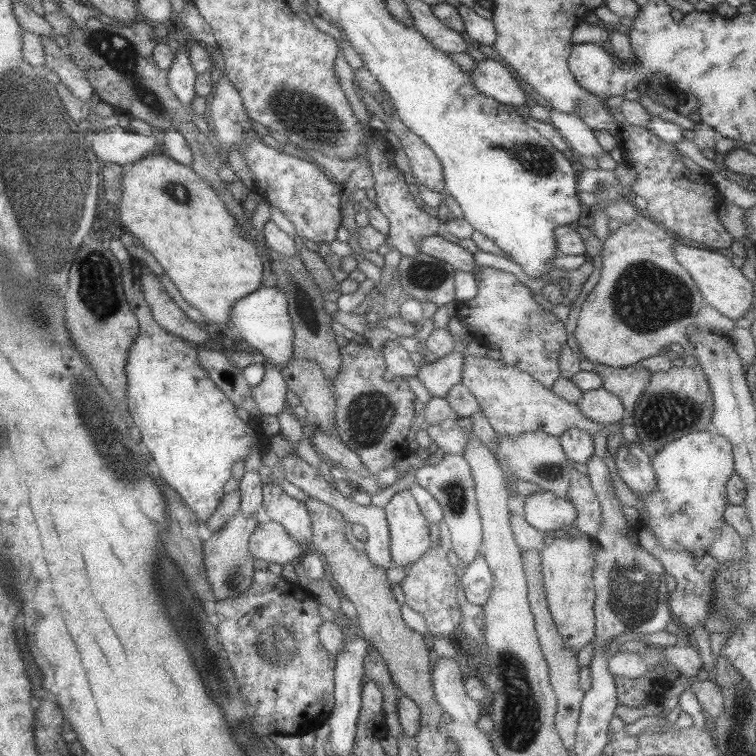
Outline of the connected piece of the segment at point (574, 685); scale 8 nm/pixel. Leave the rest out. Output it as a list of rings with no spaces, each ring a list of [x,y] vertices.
[[[521,551],[521,558],[525,580],[527,581],[527,600],[530,604],[530,611],[534,616],[534,629],[536,630],[542,655],[546,660],[549,684],[556,696],[554,727],[559,738],[562,740],[562,745],[570,752],[575,742],[580,706],[584,695],[584,692],[579,688],[578,683],[578,670],[580,669],[580,666],[577,664],[574,652],[564,645],[563,639],[557,632],[555,623],[548,611],[543,577],[541,577],[541,566],[540,562],[538,562],[538,551]]]

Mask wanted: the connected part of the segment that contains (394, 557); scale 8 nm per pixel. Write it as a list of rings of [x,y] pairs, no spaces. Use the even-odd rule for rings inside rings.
[[[409,489],[381,499],[388,524],[390,559],[396,566],[413,564],[430,546],[428,522]]]

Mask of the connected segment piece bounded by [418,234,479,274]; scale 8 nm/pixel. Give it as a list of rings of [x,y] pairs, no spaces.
[[[439,235],[424,236],[418,242],[418,252],[450,264],[453,268],[471,273],[475,267],[473,254],[461,248],[457,243],[447,241]]]

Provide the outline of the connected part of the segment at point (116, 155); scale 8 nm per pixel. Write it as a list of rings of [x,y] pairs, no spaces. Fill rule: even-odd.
[[[117,124],[102,127],[87,138],[93,154],[103,164],[118,164],[122,168],[146,154],[162,152],[153,135],[143,136]]]

